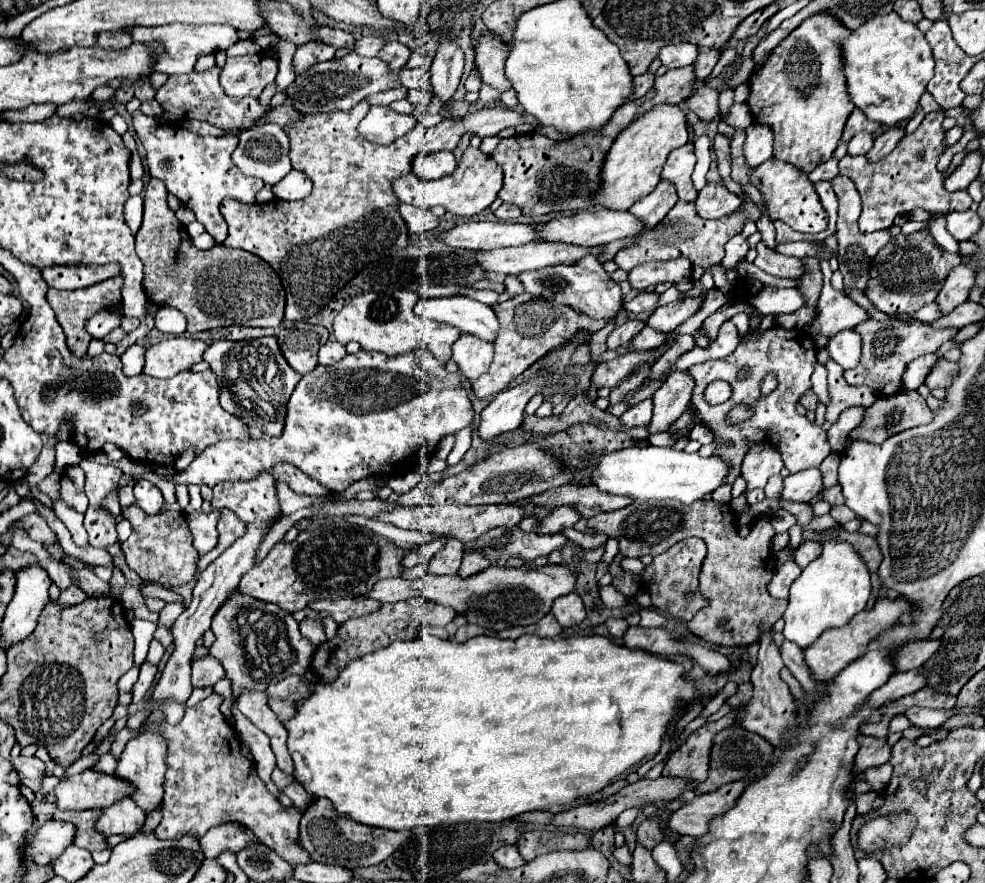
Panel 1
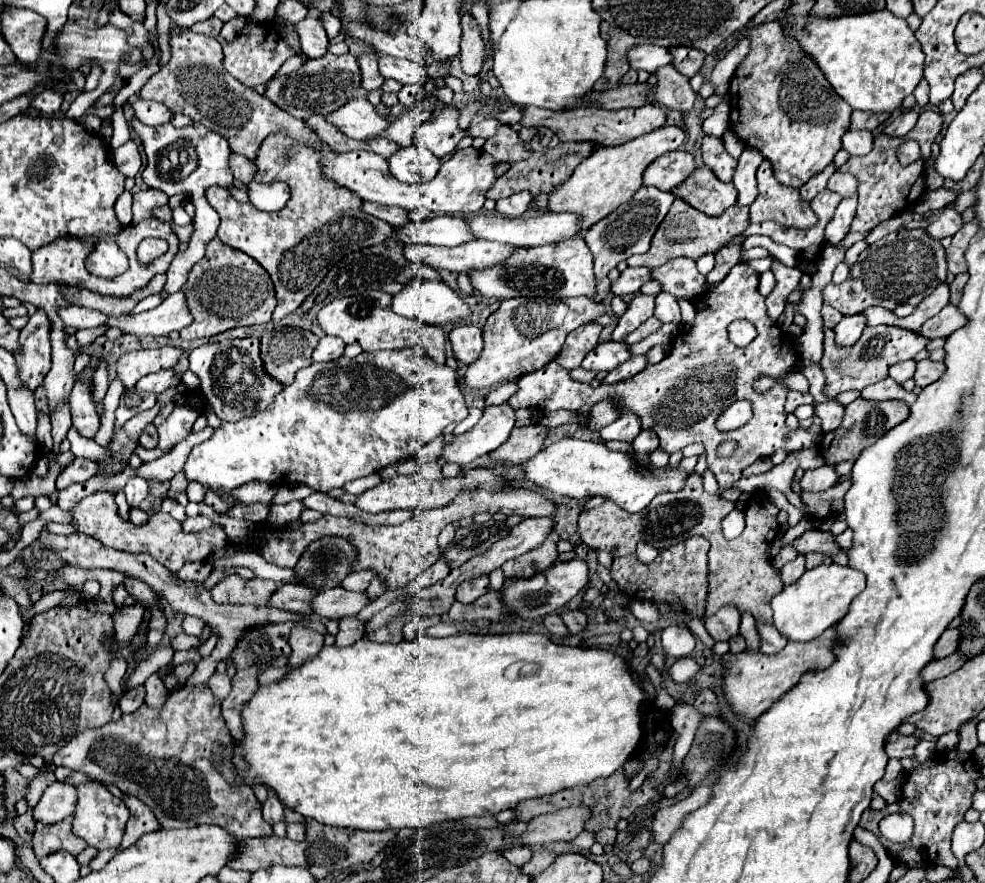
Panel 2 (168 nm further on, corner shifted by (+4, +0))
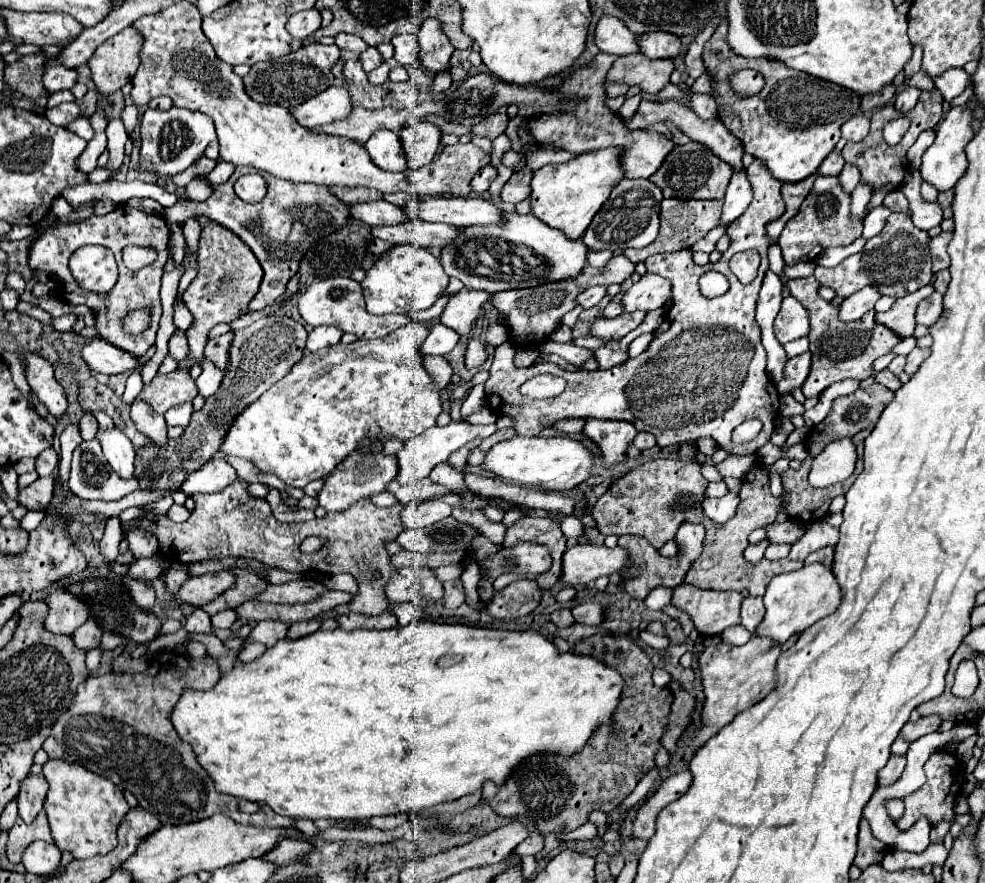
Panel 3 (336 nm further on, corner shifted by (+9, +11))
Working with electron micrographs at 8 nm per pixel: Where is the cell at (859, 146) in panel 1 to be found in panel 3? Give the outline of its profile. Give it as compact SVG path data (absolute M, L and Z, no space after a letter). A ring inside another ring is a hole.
M858 113L842 125L842 137L846 141L862 141L868 135L868 129L870 129L870 119L864 113Z

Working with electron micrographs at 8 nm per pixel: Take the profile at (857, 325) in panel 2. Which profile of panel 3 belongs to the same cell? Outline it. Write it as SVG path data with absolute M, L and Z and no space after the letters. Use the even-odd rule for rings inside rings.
M864 287L860 291L856 291L854 295L846 297L844 303L840 305L840 321L850 323L850 321L858 321L864 313L868 313L870 309L874 309L874 303L880 299L880 293L874 287Z

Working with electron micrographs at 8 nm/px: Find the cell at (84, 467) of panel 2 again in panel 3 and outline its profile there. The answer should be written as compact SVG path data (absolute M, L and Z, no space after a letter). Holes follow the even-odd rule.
M52 447L48 451L42 451L40 457L36 459L36 471L38 471L40 477L44 477L44 475L56 475L58 473L58 465L60 465L58 453Z

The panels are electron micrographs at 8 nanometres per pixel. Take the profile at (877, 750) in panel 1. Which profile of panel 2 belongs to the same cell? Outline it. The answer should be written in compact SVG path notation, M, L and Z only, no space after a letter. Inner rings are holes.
M893 732L887 746L885 746L885 752L889 758L911 758L915 754L915 746L917 746L919 738L917 736L903 736L899 732Z

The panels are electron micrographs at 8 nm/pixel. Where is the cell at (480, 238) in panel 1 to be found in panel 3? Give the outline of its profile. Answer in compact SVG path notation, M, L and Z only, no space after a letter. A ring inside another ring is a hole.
M372 201L350 205L352 217L376 227L376 225L402 225L408 223L410 217L402 211L402 207L392 205L388 201Z

